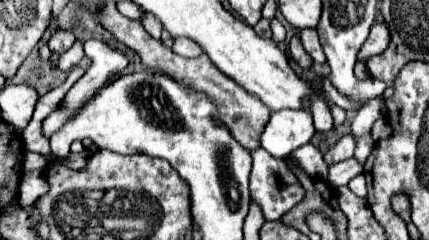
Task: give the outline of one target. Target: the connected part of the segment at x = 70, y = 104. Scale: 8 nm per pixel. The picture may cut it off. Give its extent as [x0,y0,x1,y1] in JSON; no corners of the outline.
[42,39,128,137]

